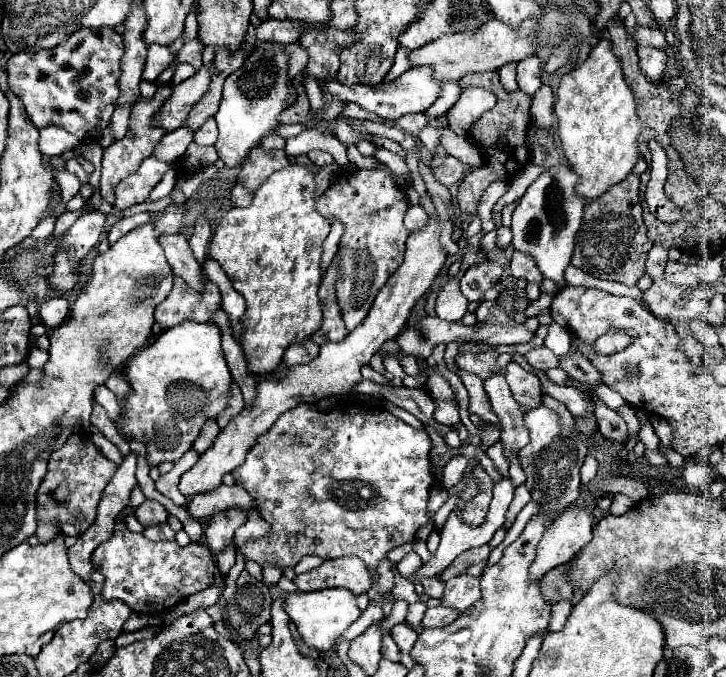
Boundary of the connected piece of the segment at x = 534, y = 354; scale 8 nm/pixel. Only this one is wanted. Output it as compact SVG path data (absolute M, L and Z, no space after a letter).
M544 346L530 350L524 358L532 368L538 368L538 370L546 370L546 368L556 368L558 366L558 358Z

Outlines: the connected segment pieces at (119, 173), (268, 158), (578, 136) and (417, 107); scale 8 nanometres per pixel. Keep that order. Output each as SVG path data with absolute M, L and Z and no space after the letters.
M158 86L158 92L152 100L146 100L146 98L140 98L140 102L134 104L132 108L132 114L130 114L130 128L128 128L128 134L110 144L108 148L104 148L104 158L102 158L102 178L100 178L100 192L102 192L102 198L114 206L114 188L126 178L130 176L132 172L136 172L142 164L144 158L148 158L154 150L154 146L158 144L158 140L166 134L164 130L160 128L154 128L152 126L152 118L156 116L156 112L162 108L162 104L166 102L166 98L170 96L172 88L170 86Z
M256 146L250 150L250 156L242 162L242 170L236 182L242 184L248 192L254 192L274 170L282 170L286 166L290 166L290 160L284 150L264 152L262 146Z
M600 40L582 64L562 76L554 112L558 116L558 136L564 156L580 178L576 184L578 196L584 200L600 198L602 192L632 172L638 160L636 140L642 126L634 96L622 74L622 64L606 40Z
M410 68L408 72L404 72L402 76L398 76L396 80L392 80L390 84L378 84L378 86L362 86L362 84L354 84L354 86L344 86L338 84L338 80L326 82L324 84L328 94L334 98L342 98L346 102L354 102L370 112L376 112L382 118L388 120L398 120L404 114L412 114L412 112L424 112L428 110L438 92L440 92L440 84L432 78L432 68Z

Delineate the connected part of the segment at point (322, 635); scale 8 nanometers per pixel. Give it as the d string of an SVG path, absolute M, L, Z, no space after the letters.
M326 588L314 592L294 592L286 598L284 610L290 620L296 624L302 640L318 650L330 650L336 646L336 640L342 632L360 616L356 606L356 596L346 588Z

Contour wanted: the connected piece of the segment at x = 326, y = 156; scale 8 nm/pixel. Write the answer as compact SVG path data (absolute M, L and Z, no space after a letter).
M313 150L312 152L309 152L307 156L315 165L320 167L324 167L334 162L331 154L326 151Z

